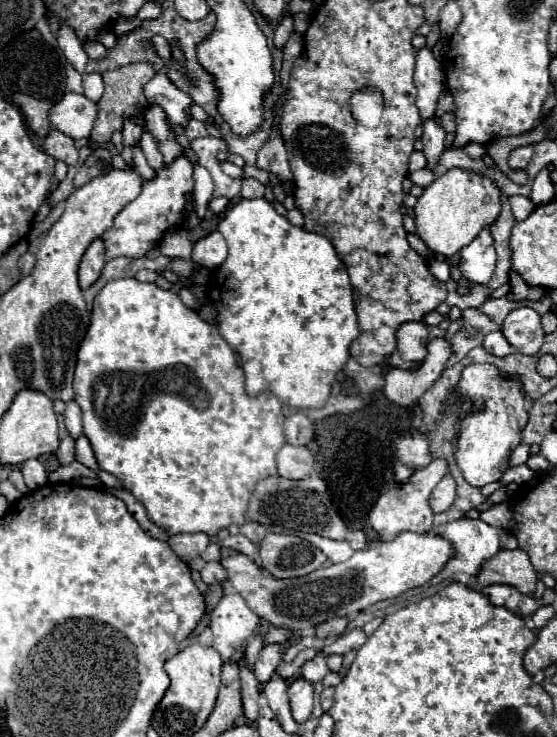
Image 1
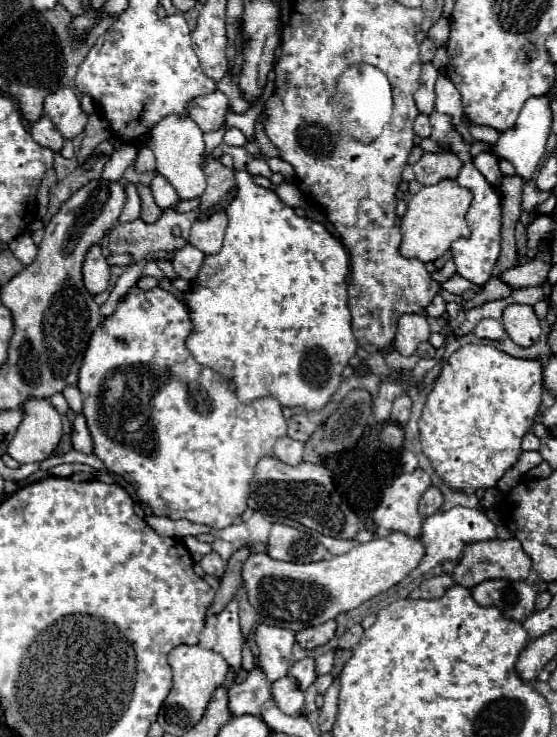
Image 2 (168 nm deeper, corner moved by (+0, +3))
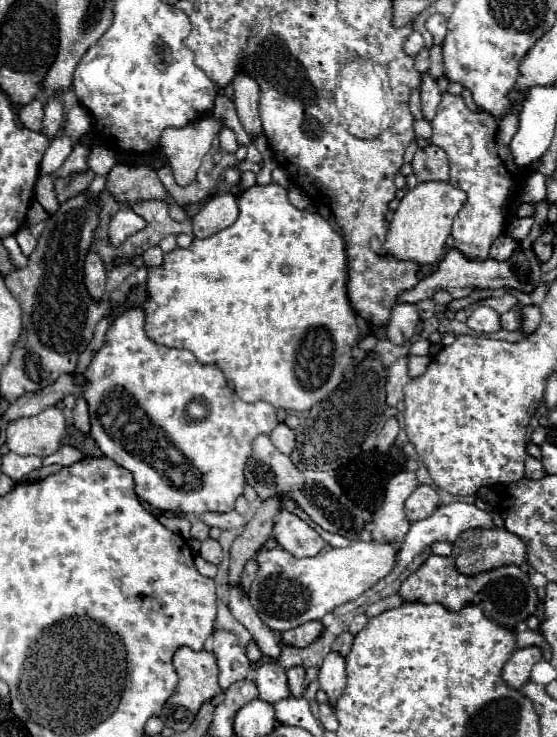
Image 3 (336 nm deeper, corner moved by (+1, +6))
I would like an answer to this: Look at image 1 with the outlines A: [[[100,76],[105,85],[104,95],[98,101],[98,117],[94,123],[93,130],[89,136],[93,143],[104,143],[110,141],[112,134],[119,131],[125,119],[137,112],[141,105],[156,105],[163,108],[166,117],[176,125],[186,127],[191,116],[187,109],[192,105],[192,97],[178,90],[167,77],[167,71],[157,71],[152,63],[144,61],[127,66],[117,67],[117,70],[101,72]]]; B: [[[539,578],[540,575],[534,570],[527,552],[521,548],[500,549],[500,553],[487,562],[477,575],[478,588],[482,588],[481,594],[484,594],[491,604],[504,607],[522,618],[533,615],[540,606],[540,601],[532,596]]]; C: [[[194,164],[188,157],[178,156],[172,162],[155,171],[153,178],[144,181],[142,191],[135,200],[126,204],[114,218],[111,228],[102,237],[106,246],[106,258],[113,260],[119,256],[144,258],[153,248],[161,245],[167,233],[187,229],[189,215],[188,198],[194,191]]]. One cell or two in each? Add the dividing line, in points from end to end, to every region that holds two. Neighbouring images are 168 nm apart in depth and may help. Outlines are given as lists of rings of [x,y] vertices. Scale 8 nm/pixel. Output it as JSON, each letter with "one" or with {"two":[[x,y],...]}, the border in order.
{"A":{"two":[[157,71],[142,88],[142,93],[149,104]]},"B":{"two":[[482,588],[492,583],[501,583],[511,585],[523,593],[531,595]]},"C":"one"}

